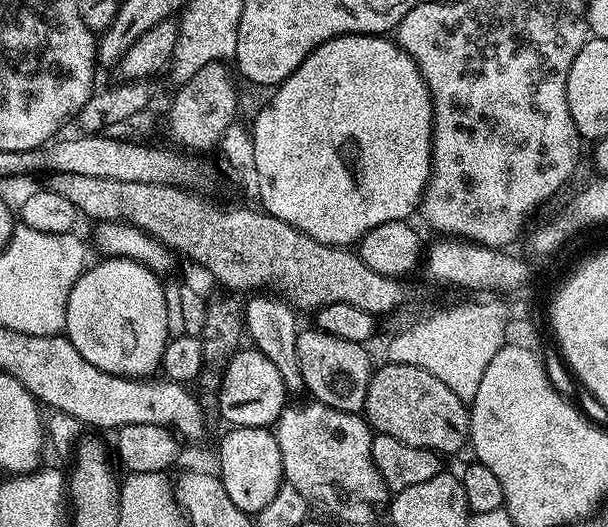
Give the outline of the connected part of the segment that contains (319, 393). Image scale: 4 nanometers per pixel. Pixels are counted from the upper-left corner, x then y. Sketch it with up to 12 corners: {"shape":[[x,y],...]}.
{"shape":[[297,336],[305,391],[360,412],[375,363],[355,341]]}

